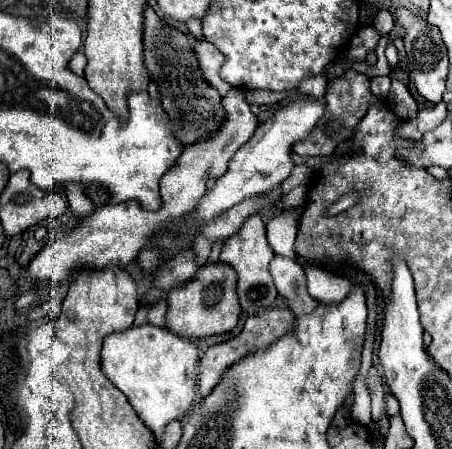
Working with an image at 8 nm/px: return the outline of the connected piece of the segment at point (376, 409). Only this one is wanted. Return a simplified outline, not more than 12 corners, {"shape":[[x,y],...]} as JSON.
{"shape":[[372,365],[366,385],[372,395],[372,419],[384,411],[384,377]]}

